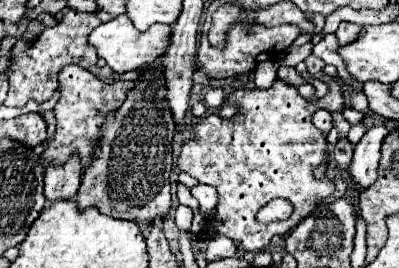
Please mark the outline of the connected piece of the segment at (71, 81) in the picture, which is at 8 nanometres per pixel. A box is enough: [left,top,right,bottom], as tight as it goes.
[41,65,133,171]

